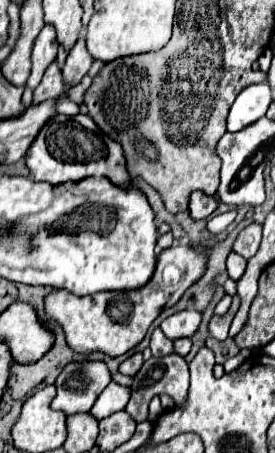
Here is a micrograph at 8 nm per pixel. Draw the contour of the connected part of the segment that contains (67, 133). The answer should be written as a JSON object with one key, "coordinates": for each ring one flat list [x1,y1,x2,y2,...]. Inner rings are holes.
{"coordinates":[[55,116,39,136,35,138,31,152,27,154,27,166,35,182,49,182,49,184,65,184,65,182,79,182,89,176,103,176,109,178,115,186,127,188,131,186,131,176,127,172,127,162,123,156,123,148,109,136,105,136,99,126,89,116],[69,156,87,156,87,164,73,162]]}

